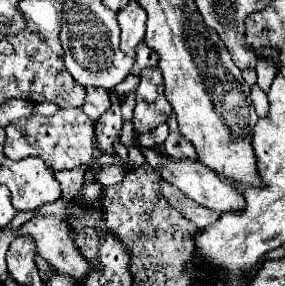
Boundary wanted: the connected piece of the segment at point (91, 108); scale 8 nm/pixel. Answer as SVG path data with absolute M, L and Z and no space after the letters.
M86 87L86 99L84 99L84 113L92 119L98 121L98 117L102 113L106 113L106 109L110 107L110 97L106 89L98 89L98 87Z

